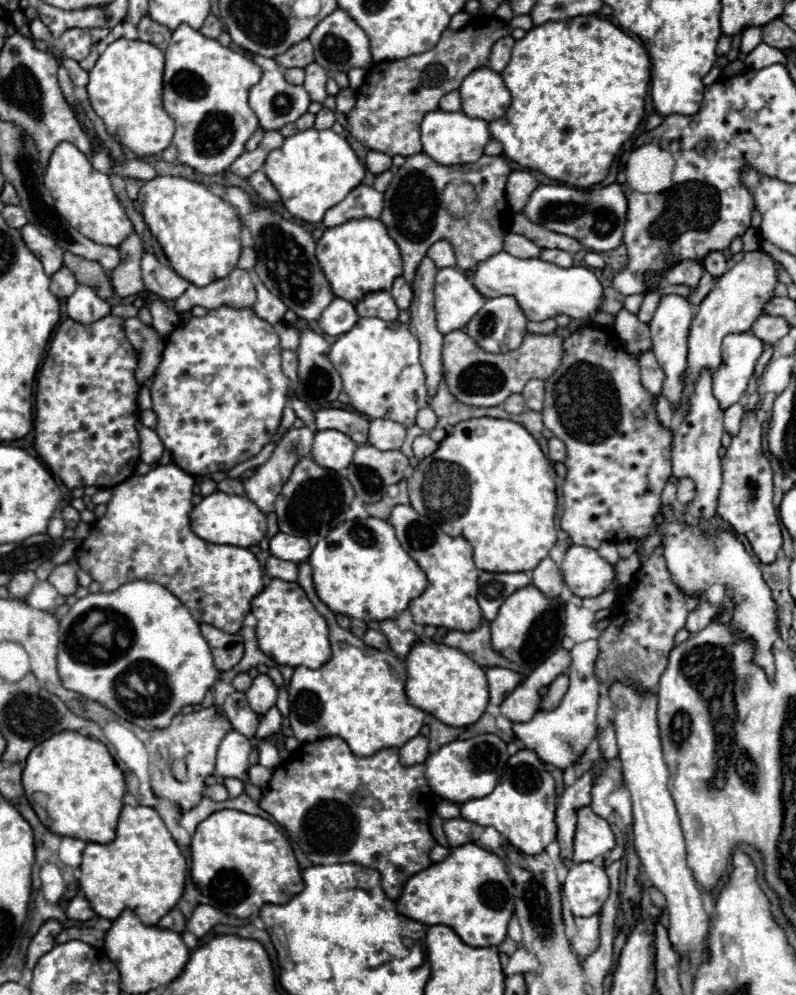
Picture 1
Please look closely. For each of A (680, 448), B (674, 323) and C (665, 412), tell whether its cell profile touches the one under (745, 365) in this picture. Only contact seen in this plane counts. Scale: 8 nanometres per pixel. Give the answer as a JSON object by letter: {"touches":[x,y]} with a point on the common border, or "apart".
{"A":{"touches":[713,394]},"B":"apart","C":"apart"}

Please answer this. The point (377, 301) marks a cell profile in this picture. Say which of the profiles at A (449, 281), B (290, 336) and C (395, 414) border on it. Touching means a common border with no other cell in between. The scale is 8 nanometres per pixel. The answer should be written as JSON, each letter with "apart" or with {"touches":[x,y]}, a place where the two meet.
{"A":"apart","B":"apart","C":{"touches":[378,318]}}

